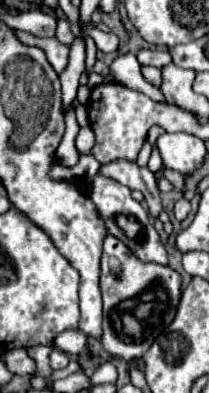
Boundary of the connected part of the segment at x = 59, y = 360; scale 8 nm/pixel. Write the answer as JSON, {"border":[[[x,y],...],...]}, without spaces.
{"border":[[[54,349],[52,353],[50,353],[50,365],[52,365],[52,369],[64,369],[64,367],[68,367],[68,355],[64,353],[64,351],[60,351],[60,349]]]}

